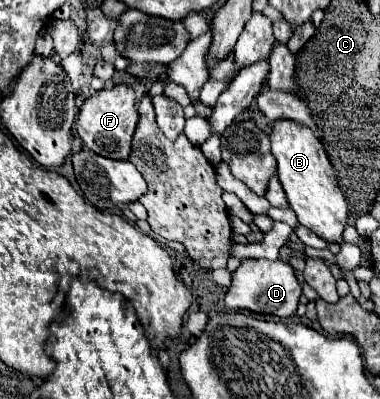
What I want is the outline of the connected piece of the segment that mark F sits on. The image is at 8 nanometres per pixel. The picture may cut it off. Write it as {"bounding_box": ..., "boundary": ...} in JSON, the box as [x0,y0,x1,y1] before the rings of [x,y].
{"bounding_box":[76,85,138,159],"boundary":[[[116,85],[112,89],[102,89],[84,101],[78,121],[76,121],[76,129],[82,143],[90,151],[102,157],[128,159],[130,141],[132,141],[136,123],[138,123],[138,111],[134,107],[134,89],[128,85]]]}

